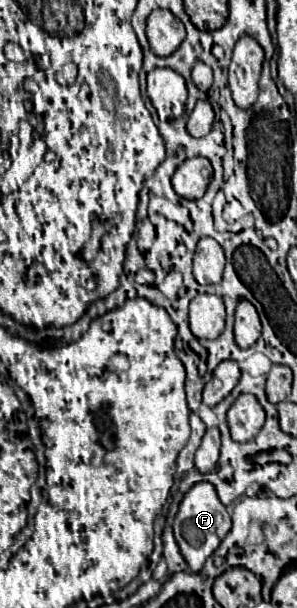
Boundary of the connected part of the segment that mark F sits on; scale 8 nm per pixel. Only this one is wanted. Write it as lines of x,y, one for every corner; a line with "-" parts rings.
201,481
195,483
187,495
183,497
177,517
175,517
175,539
181,547
181,553
185,557
185,561
189,563
191,571
199,571
205,563
205,559
219,547
219,543
225,539
225,535
231,529
231,515
227,511
227,507
221,503
215,487
209,481

